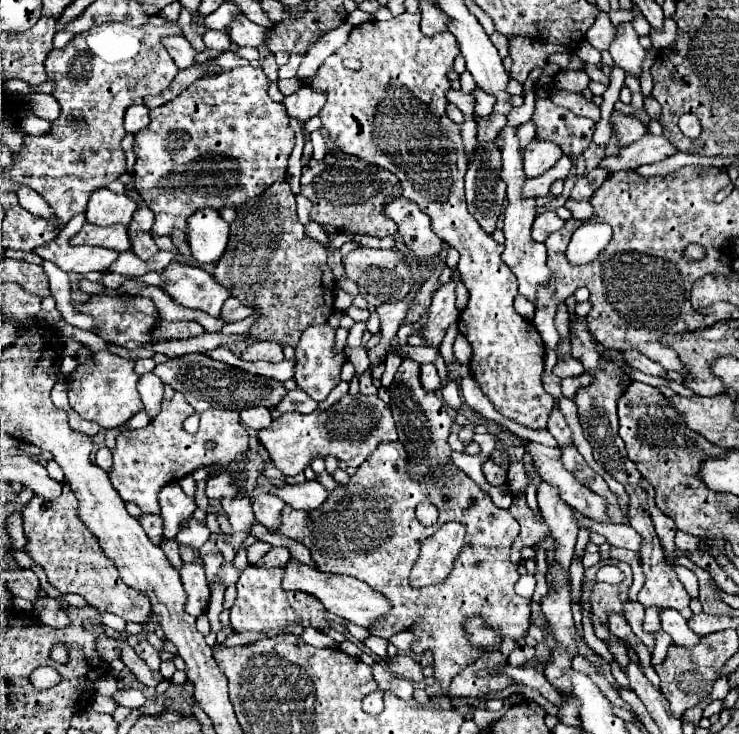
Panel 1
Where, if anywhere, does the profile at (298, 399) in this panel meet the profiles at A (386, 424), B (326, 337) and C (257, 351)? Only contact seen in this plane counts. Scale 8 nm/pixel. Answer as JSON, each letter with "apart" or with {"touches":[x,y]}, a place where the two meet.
{"A":{"touches":[300,413]},"B":{"touches":[308,395]},"C":"apart"}

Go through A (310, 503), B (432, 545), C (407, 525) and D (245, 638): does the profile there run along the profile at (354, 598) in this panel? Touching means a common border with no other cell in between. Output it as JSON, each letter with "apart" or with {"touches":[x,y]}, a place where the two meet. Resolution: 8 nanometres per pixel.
{"A":"apart","B":"apart","C":{"touches":[365,583]},"D":"apart"}

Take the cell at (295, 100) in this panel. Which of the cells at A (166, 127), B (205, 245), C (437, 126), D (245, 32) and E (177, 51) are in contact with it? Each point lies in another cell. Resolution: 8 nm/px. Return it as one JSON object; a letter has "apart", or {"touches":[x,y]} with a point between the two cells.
{"A":{"touches":[284,110]},"B":"apart","C":{"touches":[320,94]},"D":"apart","E":"apart"}

